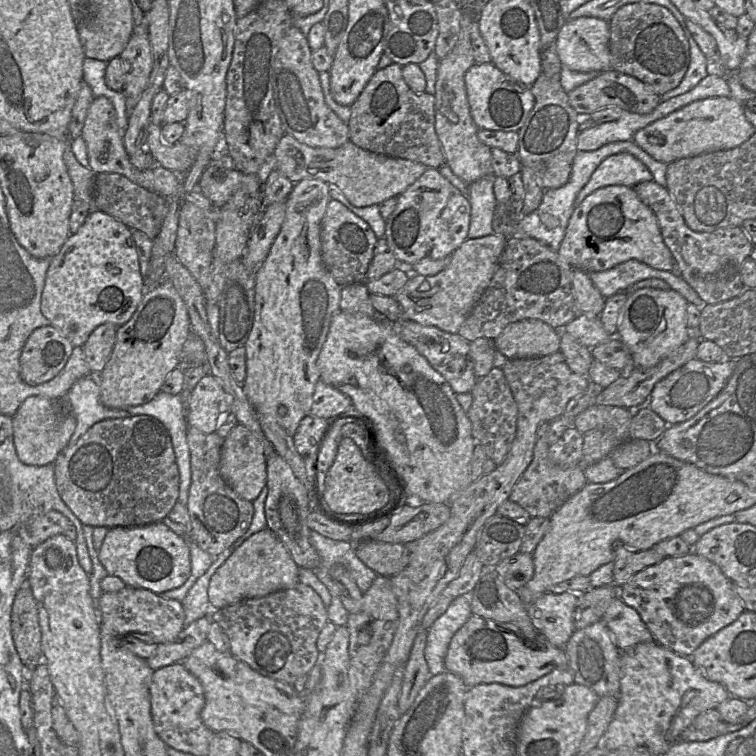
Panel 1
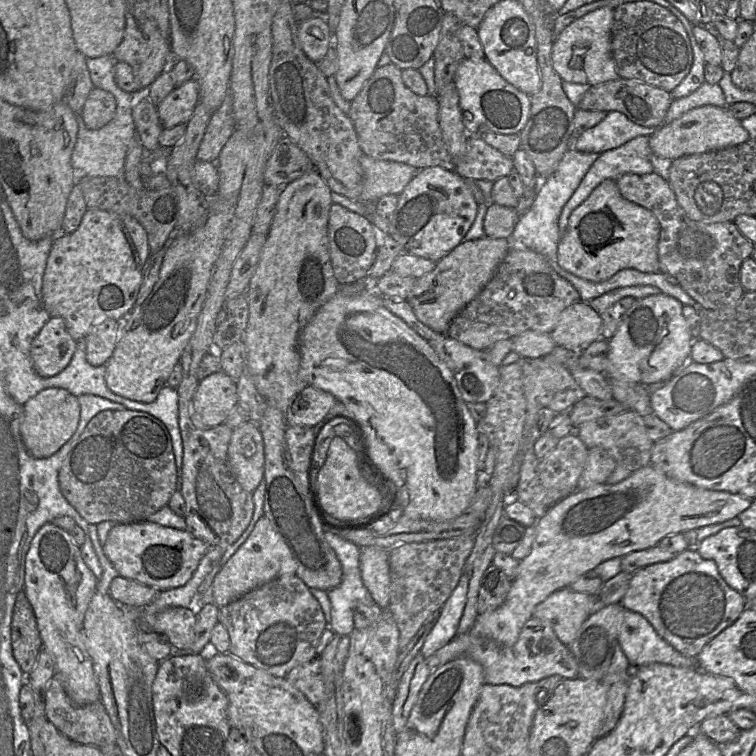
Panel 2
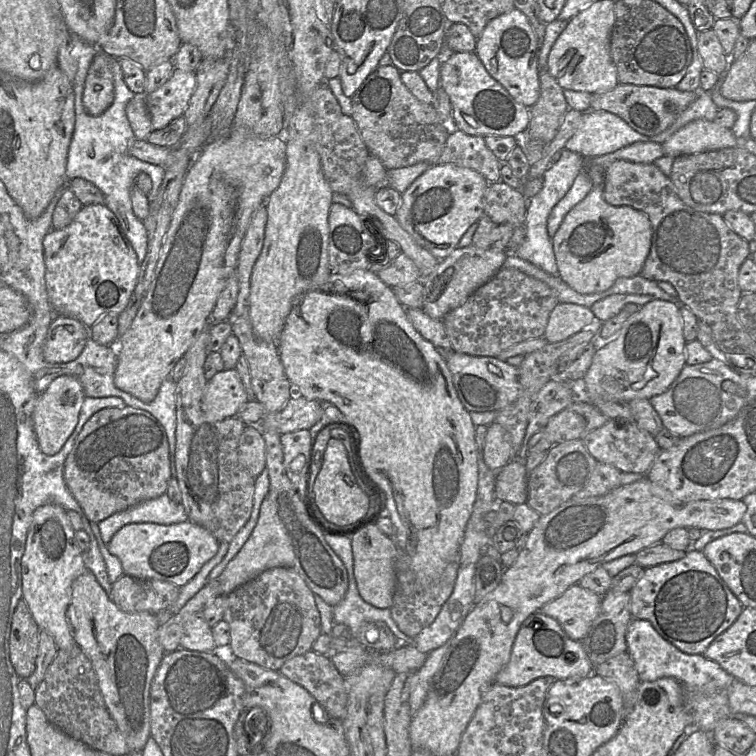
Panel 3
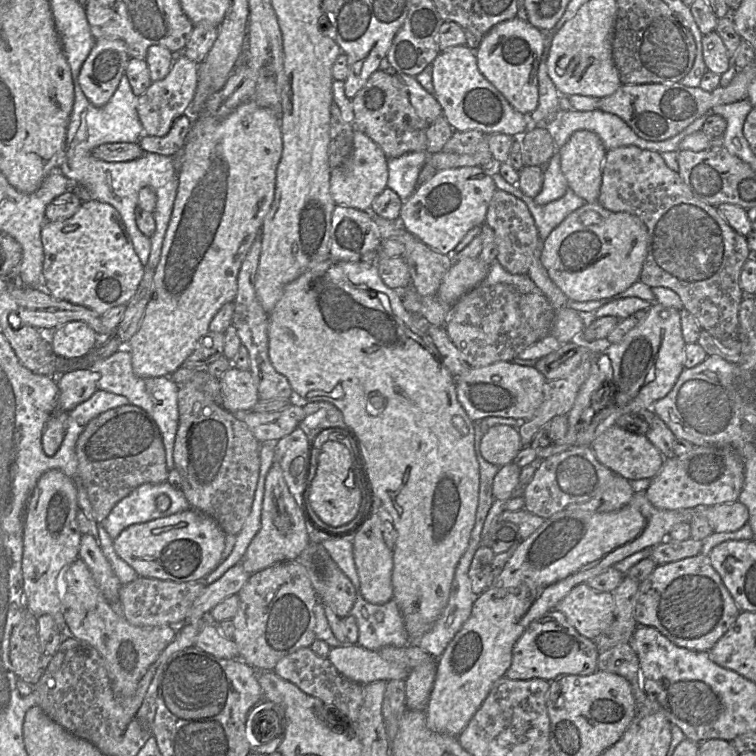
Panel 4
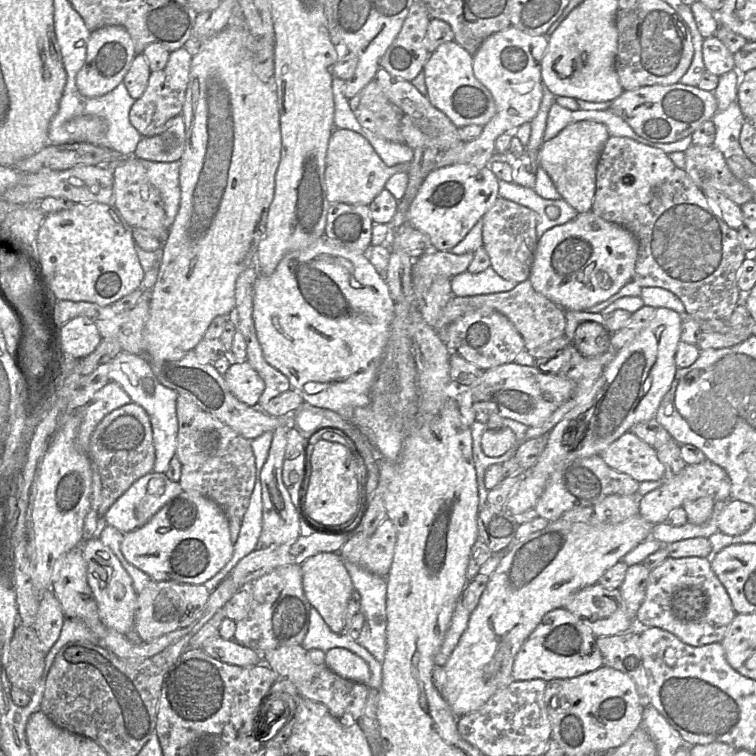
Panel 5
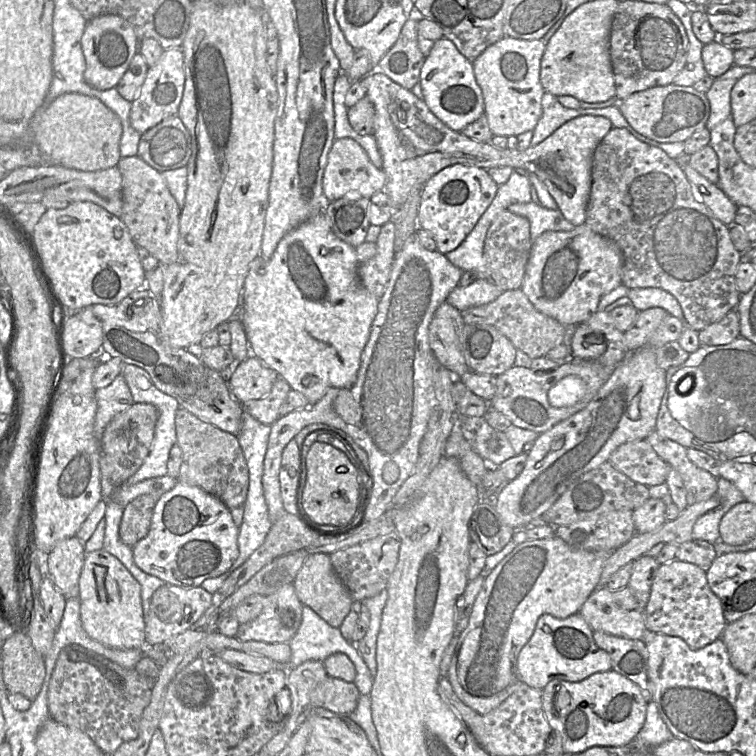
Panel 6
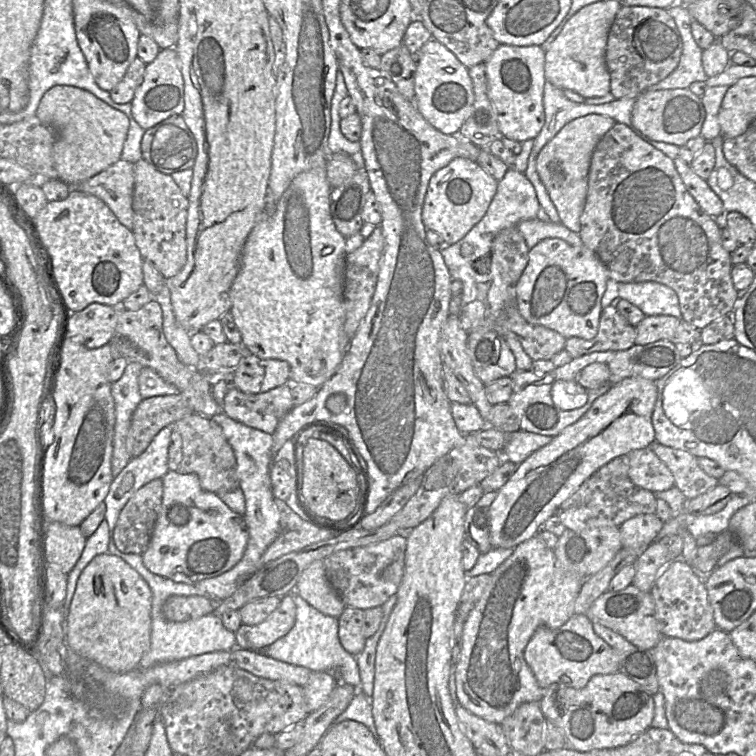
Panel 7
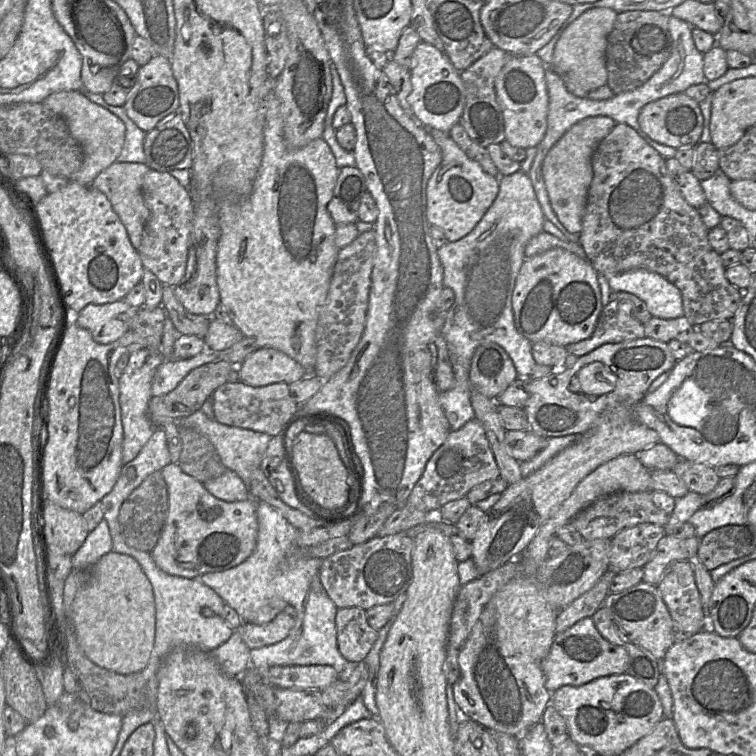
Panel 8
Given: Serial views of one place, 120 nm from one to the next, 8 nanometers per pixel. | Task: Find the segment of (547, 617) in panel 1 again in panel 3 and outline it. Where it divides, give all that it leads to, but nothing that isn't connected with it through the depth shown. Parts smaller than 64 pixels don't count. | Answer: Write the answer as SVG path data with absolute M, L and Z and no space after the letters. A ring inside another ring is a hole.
M575 584L539 611L556 619L569 638L581 641L599 614L601 601L602 596Z

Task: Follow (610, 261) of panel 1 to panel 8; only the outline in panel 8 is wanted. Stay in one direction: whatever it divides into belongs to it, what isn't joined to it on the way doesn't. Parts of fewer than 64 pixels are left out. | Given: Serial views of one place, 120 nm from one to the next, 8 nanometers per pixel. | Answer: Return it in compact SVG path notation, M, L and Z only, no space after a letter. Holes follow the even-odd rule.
M562 248L550 249L531 258L525 258L512 295L517 331L531 343L542 341L562 347L591 337L603 309L598 274L587 258L581 258Z

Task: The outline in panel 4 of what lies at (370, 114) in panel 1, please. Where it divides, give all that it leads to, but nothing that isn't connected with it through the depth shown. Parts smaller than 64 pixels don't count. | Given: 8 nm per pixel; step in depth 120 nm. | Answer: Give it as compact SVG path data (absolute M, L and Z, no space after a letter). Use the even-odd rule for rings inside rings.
M382 70L375 71L352 99L352 105L356 129L372 139L388 159L411 152L426 152L429 124L419 117L406 91L399 87L390 74Z

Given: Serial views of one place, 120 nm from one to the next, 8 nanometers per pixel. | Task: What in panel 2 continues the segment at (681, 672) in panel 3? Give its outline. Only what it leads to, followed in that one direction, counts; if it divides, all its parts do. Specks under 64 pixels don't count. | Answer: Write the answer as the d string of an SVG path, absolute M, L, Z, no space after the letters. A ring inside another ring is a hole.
M624 608L619 643L632 668L652 663L696 668L695 658L684 656L660 637L641 614Z

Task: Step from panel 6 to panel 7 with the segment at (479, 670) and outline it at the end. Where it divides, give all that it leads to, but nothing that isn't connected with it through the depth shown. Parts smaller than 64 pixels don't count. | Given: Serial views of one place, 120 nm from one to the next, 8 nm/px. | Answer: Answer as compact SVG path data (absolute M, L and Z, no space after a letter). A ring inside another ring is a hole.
M539 536L516 546L513 553L491 573L488 585L465 621L462 649L455 665L457 702L470 713L496 724L521 704L540 702L544 690L526 663L524 650L538 627L560 628L574 615L575 600L583 581L577 573L560 566L554 550L548 548Z

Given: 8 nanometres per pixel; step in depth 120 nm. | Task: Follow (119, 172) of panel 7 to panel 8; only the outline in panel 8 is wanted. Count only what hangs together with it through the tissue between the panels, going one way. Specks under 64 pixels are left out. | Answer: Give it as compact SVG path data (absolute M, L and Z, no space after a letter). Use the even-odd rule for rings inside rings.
M114 162L100 172L90 184L108 198L113 210L126 228L130 242L135 249L140 246L142 232L149 217L149 210L142 195L142 179L149 170L150 168L146 164Z

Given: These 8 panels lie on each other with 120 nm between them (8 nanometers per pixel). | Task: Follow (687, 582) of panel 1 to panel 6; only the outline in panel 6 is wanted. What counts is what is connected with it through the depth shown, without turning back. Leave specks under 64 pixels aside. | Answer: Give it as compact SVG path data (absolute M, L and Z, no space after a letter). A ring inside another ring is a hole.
M677 559L659 565L644 609L644 620L647 633L679 637L692 650L721 638L727 625L721 601L708 585L706 570Z

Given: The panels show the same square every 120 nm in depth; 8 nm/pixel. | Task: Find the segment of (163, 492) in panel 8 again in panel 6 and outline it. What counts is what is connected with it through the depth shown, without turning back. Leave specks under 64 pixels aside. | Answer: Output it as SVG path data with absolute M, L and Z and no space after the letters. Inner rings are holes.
M143 494L124 507L119 526L119 537L124 544L133 547L147 535L156 502L150 494Z

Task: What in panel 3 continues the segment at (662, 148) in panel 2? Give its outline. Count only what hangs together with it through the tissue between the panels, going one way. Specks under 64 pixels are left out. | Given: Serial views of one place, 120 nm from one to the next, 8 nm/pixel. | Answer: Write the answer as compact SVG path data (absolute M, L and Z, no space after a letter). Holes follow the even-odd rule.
M697 119L689 122L661 144L665 155L671 157L736 147L737 141L731 128L724 128L714 121Z

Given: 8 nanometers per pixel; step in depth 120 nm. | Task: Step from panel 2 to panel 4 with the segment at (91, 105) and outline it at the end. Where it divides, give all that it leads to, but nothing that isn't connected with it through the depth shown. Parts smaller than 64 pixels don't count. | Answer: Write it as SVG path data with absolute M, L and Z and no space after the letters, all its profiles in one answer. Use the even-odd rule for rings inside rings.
M96 40L81 66L78 81L86 98L95 106L109 102L131 57L121 40Z

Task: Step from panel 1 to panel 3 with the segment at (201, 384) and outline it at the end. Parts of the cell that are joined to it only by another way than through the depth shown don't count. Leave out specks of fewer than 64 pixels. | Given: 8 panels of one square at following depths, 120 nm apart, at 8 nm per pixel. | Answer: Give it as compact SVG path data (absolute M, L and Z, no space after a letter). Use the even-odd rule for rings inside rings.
M224 369L207 381L201 408L208 419L224 420L237 417L249 399L237 370Z

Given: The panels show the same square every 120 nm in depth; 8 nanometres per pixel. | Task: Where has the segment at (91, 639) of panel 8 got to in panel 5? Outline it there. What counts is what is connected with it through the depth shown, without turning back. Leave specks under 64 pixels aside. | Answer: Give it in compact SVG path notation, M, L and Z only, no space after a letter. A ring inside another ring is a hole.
M91 538L81 544L82 555L87 564L87 582L97 602L101 621L109 628L129 634L134 630L137 595L131 577L113 552L99 538Z

